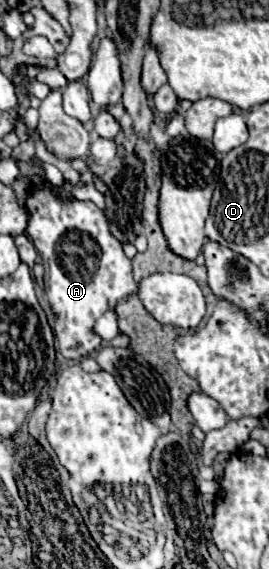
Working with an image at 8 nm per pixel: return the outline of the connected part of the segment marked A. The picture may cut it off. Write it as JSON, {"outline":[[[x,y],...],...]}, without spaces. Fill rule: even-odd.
{"outline":[[[41,183],[31,189],[25,201],[27,213],[29,213],[29,223],[27,223],[27,237],[31,237],[35,249],[41,255],[43,267],[45,267],[45,293],[51,303],[55,317],[55,327],[53,333],[59,341],[59,351],[67,359],[83,359],[97,351],[101,347],[101,339],[91,331],[95,319],[99,319],[105,311],[115,309],[119,301],[123,301],[127,295],[135,293],[137,283],[133,281],[133,271],[131,271],[131,259],[123,253],[121,243],[109,233],[107,219],[103,211],[91,203],[91,201],[77,201],[77,199],[61,199],[57,191]]]}

